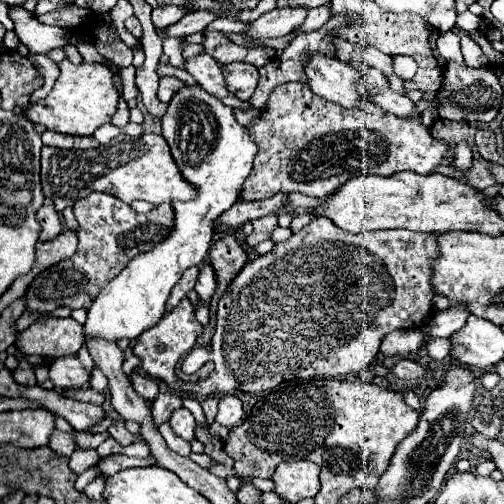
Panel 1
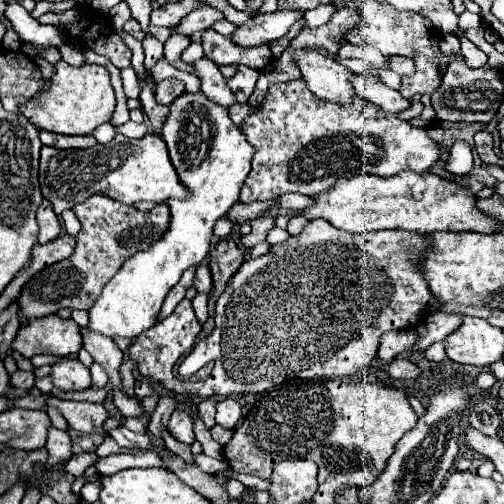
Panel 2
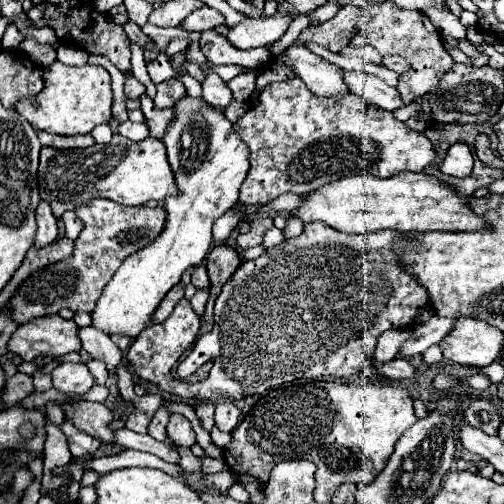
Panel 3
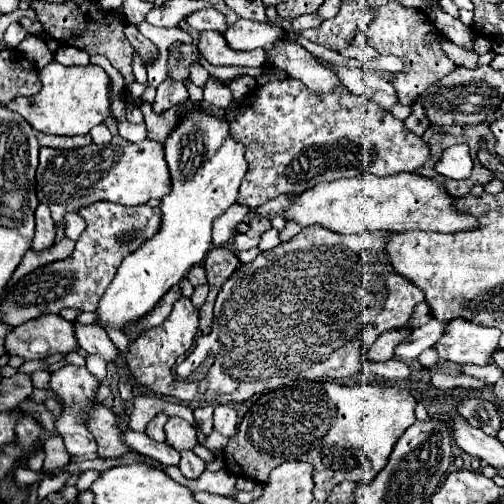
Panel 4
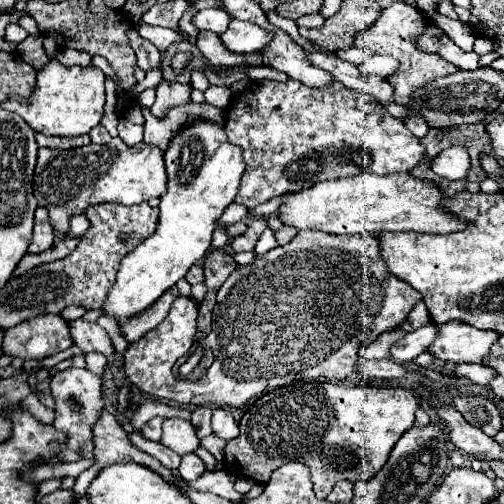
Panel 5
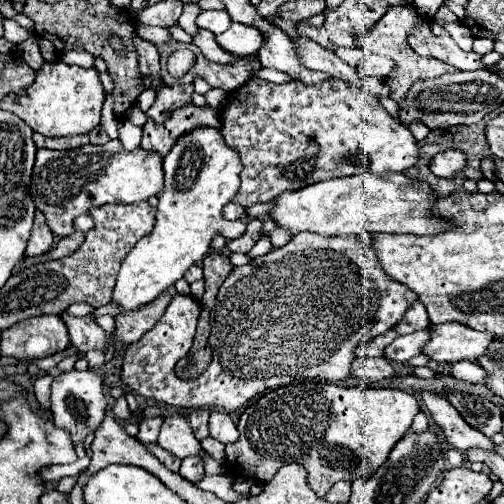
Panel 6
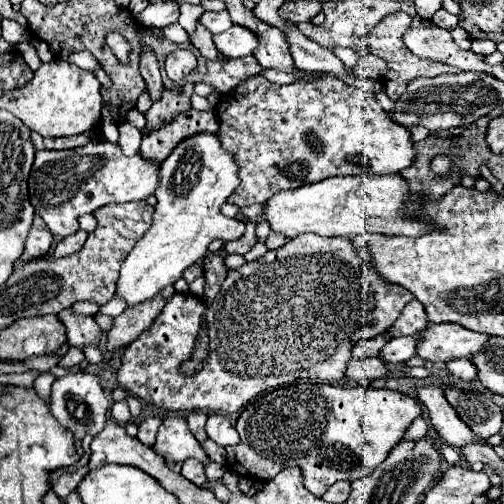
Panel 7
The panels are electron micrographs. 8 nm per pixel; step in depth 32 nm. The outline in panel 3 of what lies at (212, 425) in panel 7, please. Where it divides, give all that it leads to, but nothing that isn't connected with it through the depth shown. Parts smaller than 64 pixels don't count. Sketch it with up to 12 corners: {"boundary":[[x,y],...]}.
{"boundary":[[234,402],[216,404],[216,428],[232,434],[240,410]]}

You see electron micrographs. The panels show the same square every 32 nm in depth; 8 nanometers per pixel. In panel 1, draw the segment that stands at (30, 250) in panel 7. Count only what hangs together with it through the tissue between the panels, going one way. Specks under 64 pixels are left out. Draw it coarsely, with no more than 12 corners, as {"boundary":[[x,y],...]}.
{"boundary":[[50,198],[36,214],[40,240],[54,240],[62,232],[60,214]]}

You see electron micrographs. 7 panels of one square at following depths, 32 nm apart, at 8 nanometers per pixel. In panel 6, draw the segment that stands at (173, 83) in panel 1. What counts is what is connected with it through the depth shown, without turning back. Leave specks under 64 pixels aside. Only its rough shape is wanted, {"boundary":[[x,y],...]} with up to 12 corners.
{"boundary":[[192,84],[162,86],[152,108],[150,120],[162,124],[170,114],[190,104]]}

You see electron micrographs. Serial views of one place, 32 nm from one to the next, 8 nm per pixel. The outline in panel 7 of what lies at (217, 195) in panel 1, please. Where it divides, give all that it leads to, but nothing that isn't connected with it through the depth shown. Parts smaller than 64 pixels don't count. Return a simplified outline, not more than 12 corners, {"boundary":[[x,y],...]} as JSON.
{"boundary":[[216,134],[180,142],[160,166],[148,232],[116,292],[134,306],[244,222],[220,206],[238,186]]}

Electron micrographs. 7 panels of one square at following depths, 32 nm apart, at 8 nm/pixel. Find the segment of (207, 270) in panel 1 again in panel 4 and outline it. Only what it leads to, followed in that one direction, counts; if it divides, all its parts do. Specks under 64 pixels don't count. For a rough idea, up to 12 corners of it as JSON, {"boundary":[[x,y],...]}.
{"boundary":[[192,266],[186,278],[192,286],[206,284],[204,266]]}

